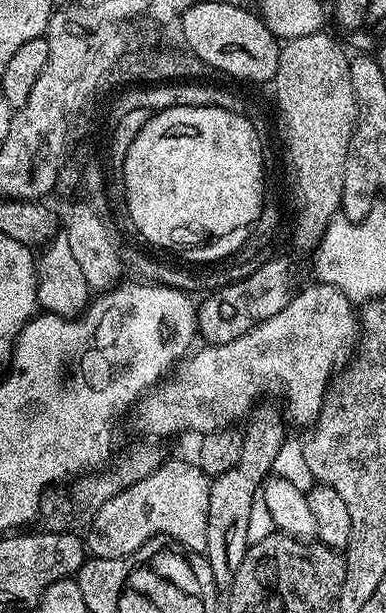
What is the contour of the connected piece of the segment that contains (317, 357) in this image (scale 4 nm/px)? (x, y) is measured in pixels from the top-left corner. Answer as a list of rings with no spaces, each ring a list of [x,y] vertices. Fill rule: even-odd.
[[[312,283],[302,292],[300,289],[294,294],[287,306],[279,310],[279,314],[267,318],[262,324],[257,324],[235,342],[201,346],[201,349],[198,347],[172,369],[171,378],[166,378],[150,388],[135,405],[137,422],[149,435],[146,437],[169,436],[172,432],[208,434],[228,429],[236,420],[243,419],[252,410],[253,403],[268,388],[273,392],[281,392],[282,398],[285,399],[284,415],[292,423],[294,420],[299,427],[306,427],[305,429],[316,424],[325,401],[325,393],[342,363],[340,360],[345,355],[348,357],[358,343],[359,312],[354,301],[335,290],[335,286]]]

